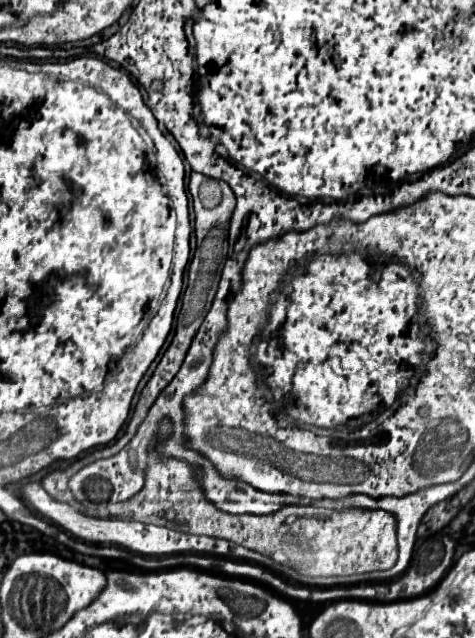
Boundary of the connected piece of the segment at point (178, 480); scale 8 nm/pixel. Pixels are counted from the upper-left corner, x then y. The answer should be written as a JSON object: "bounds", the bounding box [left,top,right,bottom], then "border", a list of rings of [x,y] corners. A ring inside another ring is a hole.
{"bounds":[121,442,399,576],"border":[[[159,442],[155,444],[155,450],[151,450],[151,458],[147,458],[143,492],[135,494],[129,504],[121,506],[121,518],[159,524],[191,534],[225,538],[269,556],[283,566],[291,566],[295,572],[305,576],[349,576],[389,570],[395,566],[395,558],[399,556],[399,546],[395,542],[395,516],[391,516],[391,512],[347,508],[341,512],[333,510],[327,518],[327,508],[283,506],[283,510],[267,516],[227,514],[205,500],[201,488],[201,468],[179,458],[165,458],[159,454]],[[161,492],[165,492],[165,502],[161,500]],[[177,498],[201,500],[183,500],[183,508],[179,510]]]}

